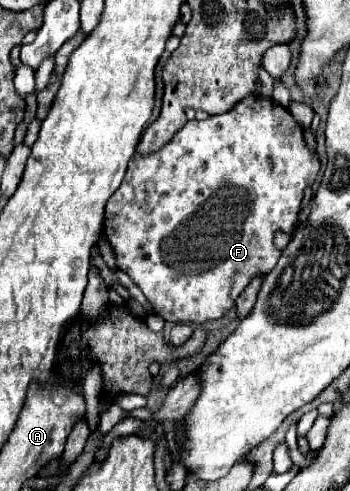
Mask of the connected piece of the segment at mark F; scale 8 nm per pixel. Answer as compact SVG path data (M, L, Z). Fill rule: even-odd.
M250 94L250 96L242 98L232 110L228 110L224 114L214 114L214 116L208 116L206 120L190 120L158 152L154 152L150 156L134 156L128 164L128 170L126 170L126 176L124 176L120 188L114 192L114 196L106 204L104 234L116 252L118 268L122 272L126 272L136 282L136 286L152 302L158 316L162 316L168 322L190 322L190 324L198 326L198 324L204 324L208 320L216 320L216 318L222 318L224 314L228 314L228 310L234 306L236 298L246 288L246 284L256 274L270 272L276 266L276 262L280 258L280 250L274 246L272 236L278 230L288 232L288 234L292 232L294 222L298 218L298 212L300 212L304 192L308 186L314 184L318 172L320 172L320 158L314 150L308 148L308 144L304 140L304 128L292 118L292 114L284 106L274 102L272 98ZM174 228L178 228L178 268L174 268L174 264L170 264L170 260L166 260L166 248L162 248L162 244L166 244L166 240L170 240L170 236L174 236Z

